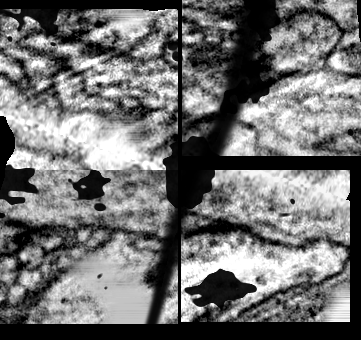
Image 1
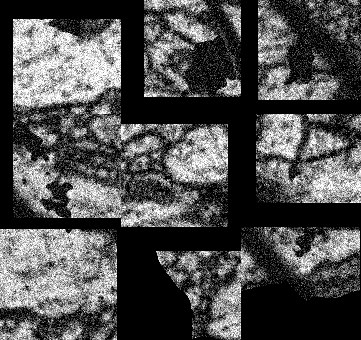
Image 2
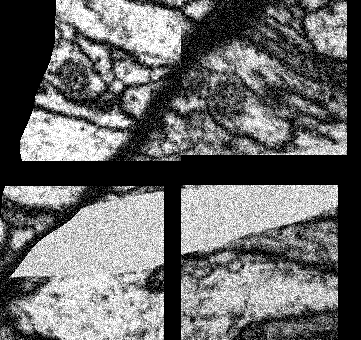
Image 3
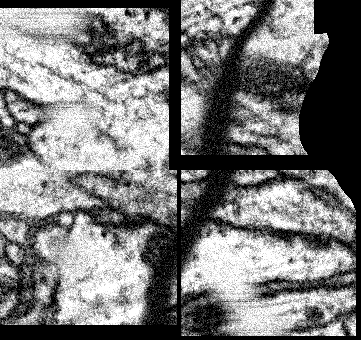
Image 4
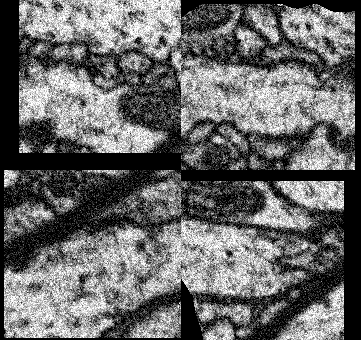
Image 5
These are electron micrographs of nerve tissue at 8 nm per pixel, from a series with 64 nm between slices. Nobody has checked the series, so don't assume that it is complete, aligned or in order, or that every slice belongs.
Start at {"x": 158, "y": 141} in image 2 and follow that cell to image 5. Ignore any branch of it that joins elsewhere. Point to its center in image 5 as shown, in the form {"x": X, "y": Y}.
{"x": 137, "y": 63}

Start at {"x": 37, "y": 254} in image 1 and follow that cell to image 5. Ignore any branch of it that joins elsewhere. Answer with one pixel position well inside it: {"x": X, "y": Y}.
{"x": 222, "y": 334}

